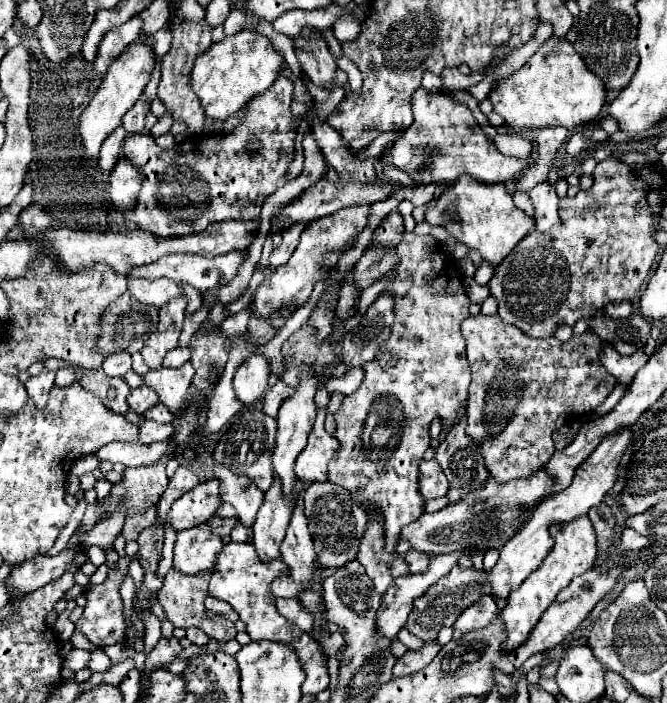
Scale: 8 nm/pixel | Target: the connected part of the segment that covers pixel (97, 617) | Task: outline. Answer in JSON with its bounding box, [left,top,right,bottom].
[75,558,131,646]

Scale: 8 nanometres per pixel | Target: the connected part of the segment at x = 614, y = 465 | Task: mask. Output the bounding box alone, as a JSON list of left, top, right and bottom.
[487,428,633,598]

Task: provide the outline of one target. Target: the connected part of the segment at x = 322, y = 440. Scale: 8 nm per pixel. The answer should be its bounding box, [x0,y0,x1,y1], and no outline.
[295,410,339,482]

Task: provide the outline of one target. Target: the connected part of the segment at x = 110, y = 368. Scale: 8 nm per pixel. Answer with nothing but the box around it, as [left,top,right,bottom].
[103,352,131,376]

